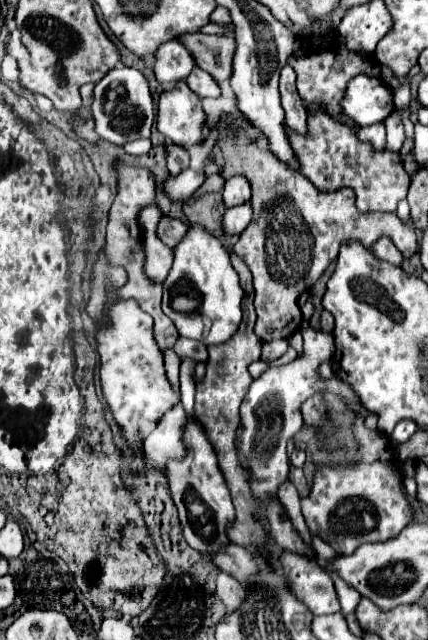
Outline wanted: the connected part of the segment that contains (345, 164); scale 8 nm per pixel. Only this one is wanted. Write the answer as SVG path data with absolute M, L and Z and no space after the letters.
M309 111L305 135L293 131L291 127L285 127L285 133L291 141L295 159L299 163L299 171L319 191L335 191L339 187L355 189L361 213L395 211L397 203L407 197L409 175L403 169L399 153L375 151L369 143L361 143L347 125L333 121L329 115Z

